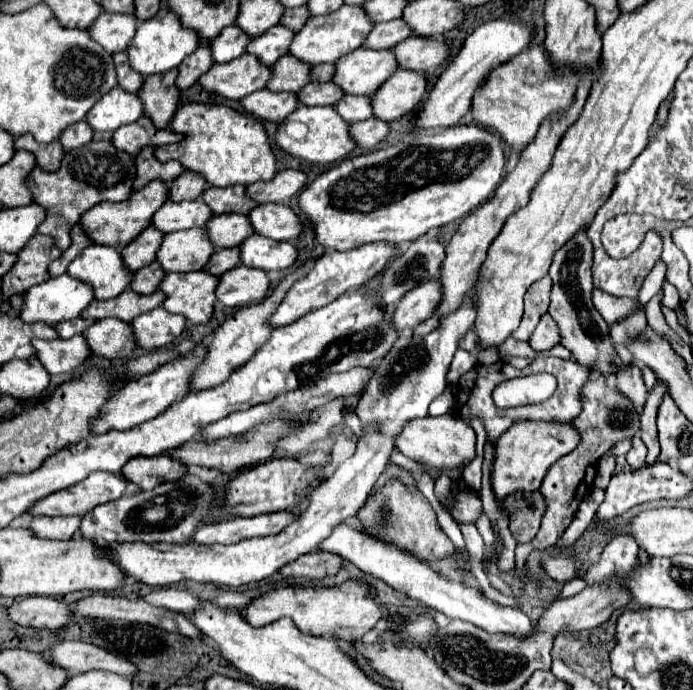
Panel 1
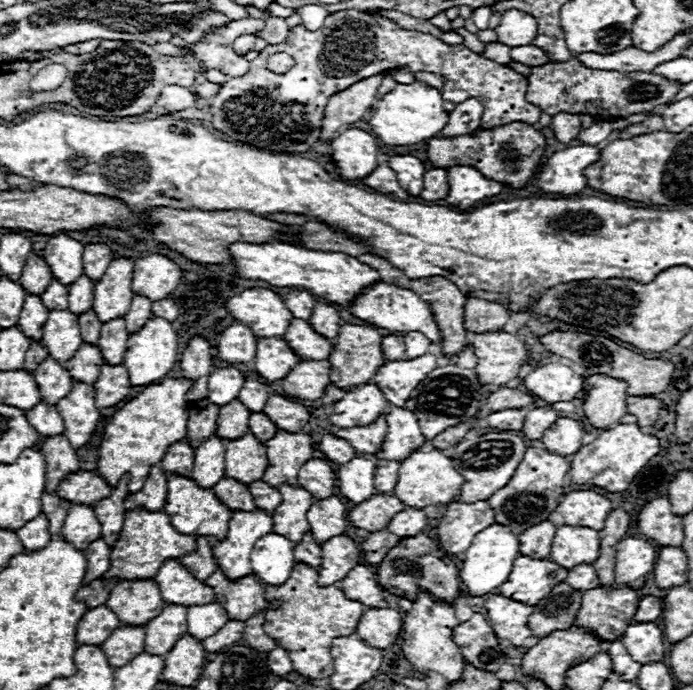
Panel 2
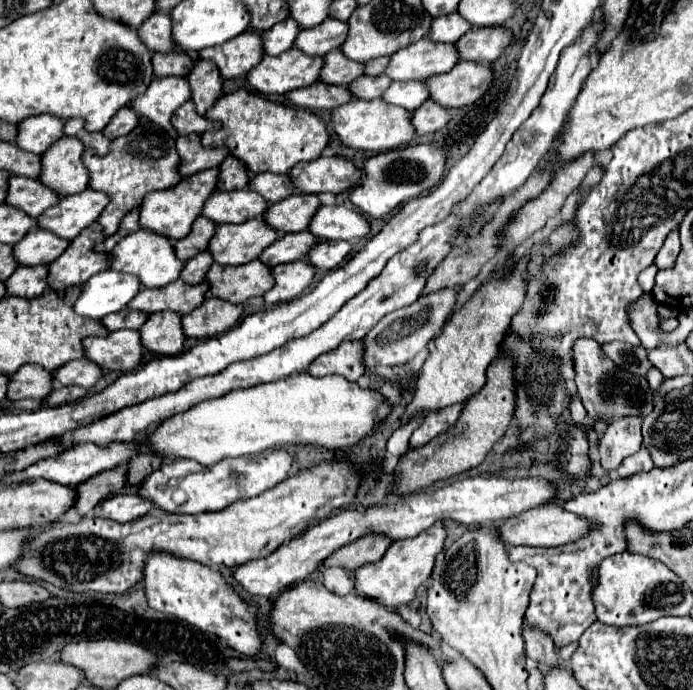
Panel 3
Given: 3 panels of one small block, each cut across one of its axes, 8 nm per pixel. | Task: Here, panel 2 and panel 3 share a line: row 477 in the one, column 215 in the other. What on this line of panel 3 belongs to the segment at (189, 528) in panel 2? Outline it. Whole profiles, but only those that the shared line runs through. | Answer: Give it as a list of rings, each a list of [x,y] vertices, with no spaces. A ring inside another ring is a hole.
[[[210,168],[210,170],[198,172],[198,174],[192,174],[188,178],[182,178],[182,182],[178,182],[176,186],[172,186],[168,190],[148,194],[148,198],[144,198],[144,202],[138,208],[140,210],[140,226],[144,230],[162,234],[170,240],[184,238],[190,232],[192,222],[198,218],[204,200],[212,194],[212,190],[216,186],[216,178],[218,178],[218,170]]]

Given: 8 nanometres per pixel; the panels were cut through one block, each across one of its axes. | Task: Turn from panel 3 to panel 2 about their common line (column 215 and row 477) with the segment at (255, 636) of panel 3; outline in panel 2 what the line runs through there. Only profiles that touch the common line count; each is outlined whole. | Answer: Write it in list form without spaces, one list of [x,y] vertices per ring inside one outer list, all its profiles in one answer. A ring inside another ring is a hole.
[[[616,424],[610,430],[604,430],[594,442],[582,446],[574,460],[570,462],[570,484],[594,484],[598,488],[604,488],[606,492],[618,492],[626,490],[628,484],[634,480],[634,476],[640,472],[640,468],[658,454],[658,438],[640,432],[638,424]]]

